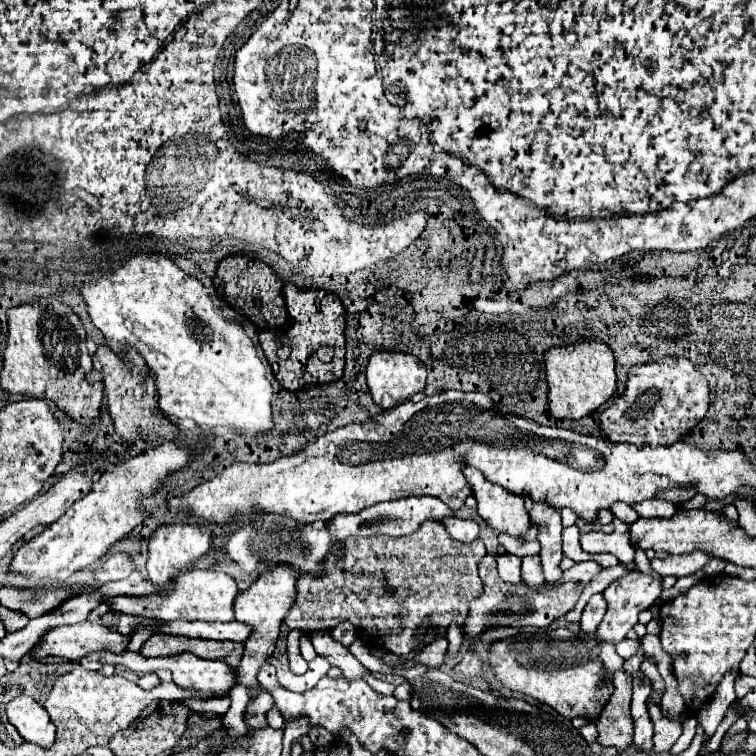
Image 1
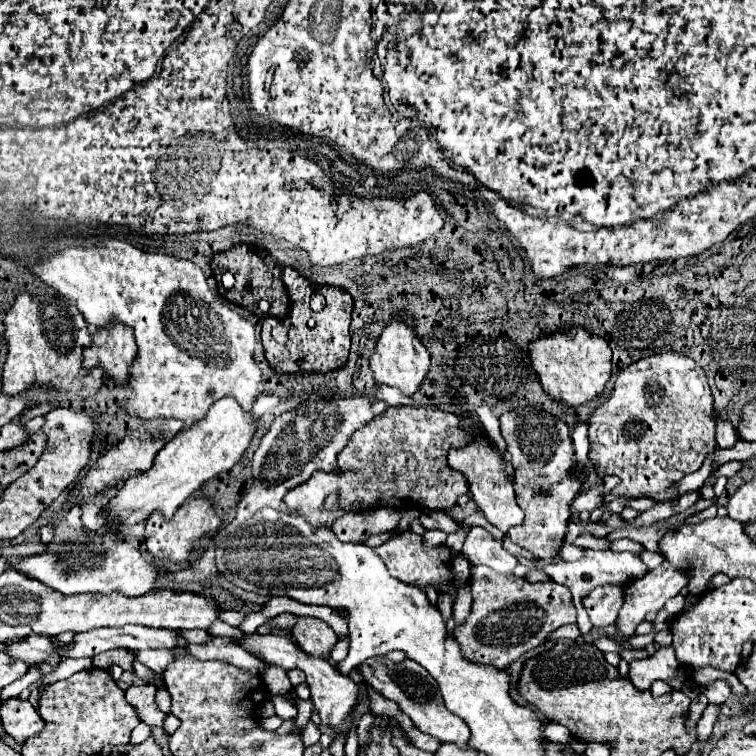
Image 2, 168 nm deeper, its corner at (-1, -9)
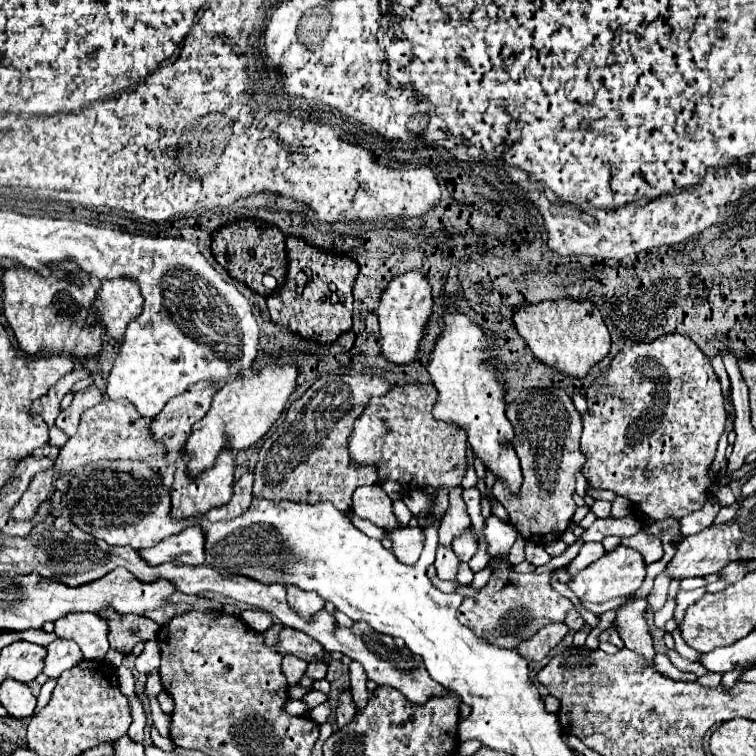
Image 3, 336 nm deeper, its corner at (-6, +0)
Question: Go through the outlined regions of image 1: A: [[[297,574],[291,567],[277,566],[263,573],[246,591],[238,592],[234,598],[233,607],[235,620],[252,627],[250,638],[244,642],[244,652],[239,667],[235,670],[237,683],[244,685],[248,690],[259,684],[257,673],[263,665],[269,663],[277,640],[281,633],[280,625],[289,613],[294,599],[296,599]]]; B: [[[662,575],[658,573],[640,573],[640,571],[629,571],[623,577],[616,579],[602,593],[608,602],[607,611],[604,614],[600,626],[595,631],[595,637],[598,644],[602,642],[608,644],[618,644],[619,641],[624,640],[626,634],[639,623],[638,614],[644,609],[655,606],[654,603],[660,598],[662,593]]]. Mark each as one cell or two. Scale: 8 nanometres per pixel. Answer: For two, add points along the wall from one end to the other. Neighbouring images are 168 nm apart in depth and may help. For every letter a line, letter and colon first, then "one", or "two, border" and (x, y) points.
A: one
B: one

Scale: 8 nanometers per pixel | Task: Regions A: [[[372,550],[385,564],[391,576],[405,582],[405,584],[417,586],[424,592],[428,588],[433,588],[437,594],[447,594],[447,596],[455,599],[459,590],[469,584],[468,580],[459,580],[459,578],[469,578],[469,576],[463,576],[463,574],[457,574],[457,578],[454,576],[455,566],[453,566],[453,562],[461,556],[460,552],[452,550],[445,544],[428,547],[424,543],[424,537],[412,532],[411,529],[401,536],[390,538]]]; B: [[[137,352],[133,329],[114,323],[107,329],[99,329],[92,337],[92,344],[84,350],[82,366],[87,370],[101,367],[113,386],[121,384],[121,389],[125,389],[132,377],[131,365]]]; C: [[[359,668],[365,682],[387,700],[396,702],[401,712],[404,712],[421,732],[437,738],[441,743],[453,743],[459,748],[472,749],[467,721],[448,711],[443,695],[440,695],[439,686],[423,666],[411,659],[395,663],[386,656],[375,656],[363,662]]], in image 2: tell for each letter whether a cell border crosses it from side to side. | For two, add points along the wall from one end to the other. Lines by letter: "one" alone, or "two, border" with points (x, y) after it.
A: one
B: one
C: one

